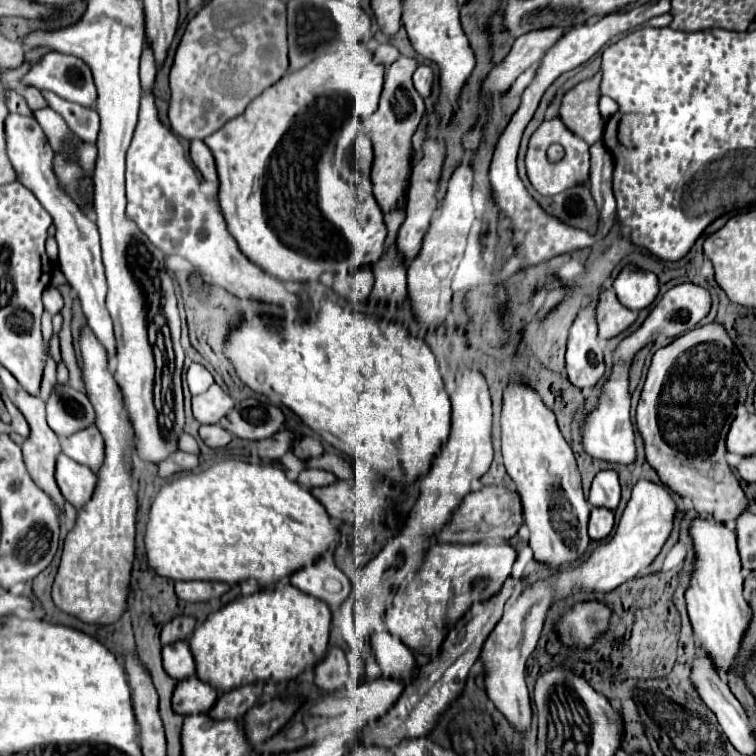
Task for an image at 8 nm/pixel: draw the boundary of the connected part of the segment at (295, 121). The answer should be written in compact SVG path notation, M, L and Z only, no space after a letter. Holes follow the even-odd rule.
M366 43L320 55L306 67L288 71L278 83L274 83L274 87L268 87L258 95L242 115L230 119L222 129L204 139L216 159L220 179L218 203L230 235L252 263L280 281L318 281L322 273L338 273L336 267L340 261L348 261L348 269L358 269L362 265L374 265L384 255L388 233L384 221L378 221L378 217L366 217L362 223L358 219L356 191L350 183L342 181L332 167L332 149L342 133L344 121L354 115L354 101L368 101L368 115L372 115L378 107L384 75L386 65L374 59L374 53ZM338 87L358 87L358 91L354 93L352 89L352 93L344 91L338 95ZM348 231L354 235L362 235L364 231L364 243L358 253L352 249Z

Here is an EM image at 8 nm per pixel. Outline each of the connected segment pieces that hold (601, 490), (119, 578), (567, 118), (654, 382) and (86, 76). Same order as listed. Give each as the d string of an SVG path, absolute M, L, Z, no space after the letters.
M600 471L590 487L590 505L592 507L606 507L610 511L616 511L620 505L620 483L618 475L614 471Z
M84 327L80 335L80 351L84 359L84 383L88 397L96 409L96 427L106 443L106 459L98 473L94 497L78 511L74 529L68 533L62 551L62 563L52 587L54 605L90 625L116 623L128 601L130 571L134 561L134 521L138 505L138 485L134 485L134 431L124 415L118 385L108 371L106 349L94 333Z
M598 71L594 77L574 85L570 91L566 91L560 107L560 119L564 125L588 145L594 145L602 139L606 125L598 111L600 79L602 73Z
M722 323L700 325L654 353L636 409L636 423L644 437L646 459L656 469L662 483L678 495L690 499L698 513L710 515L724 525L728 521L736 521L738 515L748 509L748 499L740 481L726 463L726 431L736 417L736 405L746 399L750 383L752 371L740 355L740 349L728 337L726 327Z
M58 51L44 55L44 59L30 69L22 83L48 89L62 99L84 107L94 107L96 101L96 87L88 65L82 63L82 59Z

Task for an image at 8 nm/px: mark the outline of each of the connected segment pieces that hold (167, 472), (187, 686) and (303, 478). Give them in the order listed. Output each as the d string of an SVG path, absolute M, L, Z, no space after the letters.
M176 451L166 461L162 461L158 465L158 477L170 477L174 473L190 471L190 469L196 469L196 467L198 467L198 457L196 455L190 455L190 453L184 453L184 451Z
M198 677L180 681L174 689L172 707L178 715L194 715L194 713L208 713L216 703L216 689L202 683Z
M304 469L304 471L300 471L296 481L300 483L300 487L310 489L310 487L326 487L326 485L334 483L336 477L324 469Z

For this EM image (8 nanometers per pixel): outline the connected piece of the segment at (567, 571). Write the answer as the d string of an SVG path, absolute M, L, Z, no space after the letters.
M640 479L632 489L632 497L612 537L600 541L600 545L592 549L580 565L564 567L562 571L552 573L546 581L528 587L518 597L518 601L504 611L504 617L500 619L500 623L494 627L494 631L488 635L484 643L480 659L486 663L488 669L486 675L488 697L496 703L498 711L502 711L502 715L518 733L528 733L532 725L532 699L524 681L524 663L540 639L544 617L552 601L560 601L578 591L606 593L616 589L624 581L640 575L642 571L646 571L650 563L656 559L656 555L660 553L660 549L664 547L666 539L670 537L674 527L674 515L676 515L676 503L666 491L666 487Z

